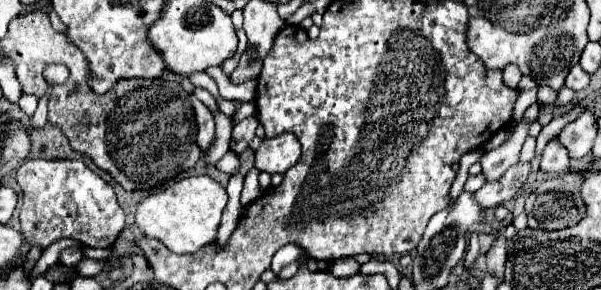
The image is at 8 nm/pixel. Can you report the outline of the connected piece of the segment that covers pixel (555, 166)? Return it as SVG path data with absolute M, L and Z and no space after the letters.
M553 136L541 156L541 170L547 174L557 174L569 168L569 156L567 156L567 148L559 142L557 136Z

